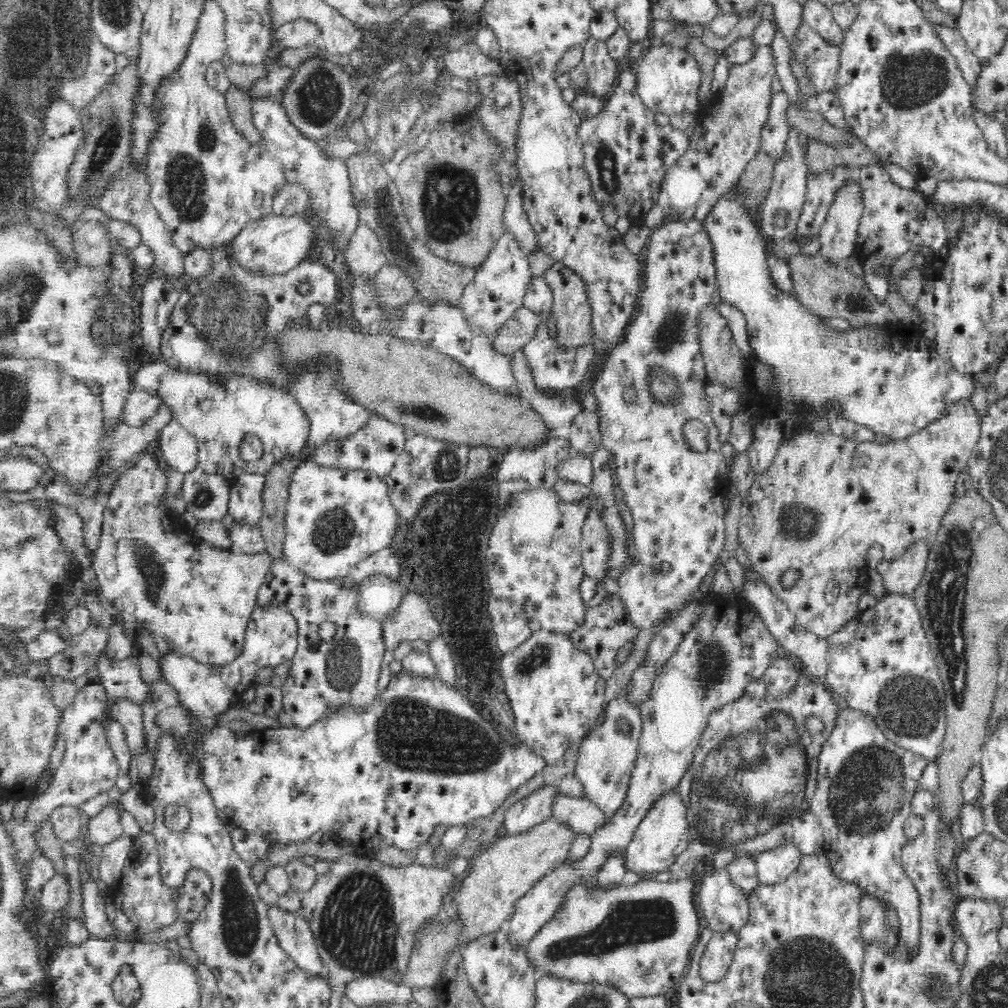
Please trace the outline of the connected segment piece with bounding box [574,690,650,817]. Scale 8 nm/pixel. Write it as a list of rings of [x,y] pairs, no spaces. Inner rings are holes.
[[[626,690],[618,699],[612,699],[603,710],[604,718],[600,726],[589,729],[582,740],[578,742],[579,749],[576,765],[574,766],[574,776],[583,784],[585,794],[596,806],[599,806],[607,816],[612,816],[620,804],[624,802],[629,780],[636,766],[637,754],[640,746],[640,737],[643,729],[642,710],[645,702],[649,699],[650,692],[642,701],[631,700],[626,696]],[[606,712],[608,714],[624,714],[626,718],[632,720],[634,728],[630,730],[628,736],[620,736],[614,728],[606,728]]]

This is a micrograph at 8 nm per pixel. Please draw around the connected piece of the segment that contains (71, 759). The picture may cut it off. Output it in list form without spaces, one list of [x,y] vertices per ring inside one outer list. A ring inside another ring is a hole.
[[[88,682],[76,693],[72,704],[62,710],[63,724],[67,726],[63,730],[66,738],[63,761],[58,769],[52,773],[52,781],[44,794],[39,793],[32,799],[26,812],[26,820],[23,823],[17,823],[13,820],[6,822],[9,833],[21,850],[21,861],[24,864],[32,860],[34,851],[33,828],[40,828],[43,822],[48,821],[53,808],[60,805],[79,808],[86,799],[98,793],[106,793],[115,785],[120,768],[112,749],[108,747],[104,729],[100,725],[100,718],[104,712],[102,709],[104,690],[105,688],[99,682]]]

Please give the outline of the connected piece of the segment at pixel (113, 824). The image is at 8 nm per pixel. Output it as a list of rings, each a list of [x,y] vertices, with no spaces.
[[[110,804],[98,814],[90,816],[86,830],[88,830],[87,837],[90,838],[92,844],[103,846],[106,842],[114,840],[114,836],[123,832],[122,825],[120,825],[120,811],[119,805]]]

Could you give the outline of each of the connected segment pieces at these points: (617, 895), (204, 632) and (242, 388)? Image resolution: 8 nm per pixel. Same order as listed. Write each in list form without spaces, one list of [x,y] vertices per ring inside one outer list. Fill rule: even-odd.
[[[686,876],[680,880],[672,882],[660,882],[655,878],[648,879],[644,882],[638,882],[629,885],[620,885],[611,891],[598,891],[595,881],[589,885],[582,885],[570,891],[568,900],[560,912],[560,916],[556,920],[550,920],[550,924],[546,928],[542,928],[537,936],[529,943],[530,959],[539,967],[540,972],[548,971],[560,976],[564,979],[574,980],[578,982],[598,982],[610,983],[628,995],[628,997],[638,996],[654,996],[654,994],[669,994],[672,995],[680,985],[684,972],[688,968],[688,961],[691,960],[694,944],[697,944],[700,935],[700,924],[698,924],[698,914],[696,913],[696,886],[698,882],[694,880],[694,876]]]
[[[152,449],[142,452],[140,458],[137,460],[134,466],[130,470],[124,472],[124,476],[120,477],[119,483],[116,484],[116,488],[112,490],[112,496],[110,496],[110,502],[104,507],[104,526],[103,535],[95,552],[94,560],[92,562],[94,578],[98,580],[98,584],[102,587],[103,595],[109,604],[120,610],[121,616],[125,621],[124,633],[130,636],[134,640],[134,629],[137,628],[138,632],[142,628],[149,628],[151,632],[159,634],[160,637],[169,644],[169,648],[176,648],[181,650],[202,662],[207,662],[212,665],[228,664],[231,660],[234,660],[236,656],[242,652],[243,640],[244,640],[244,628],[246,628],[246,622],[250,618],[250,613],[257,605],[256,592],[258,588],[264,582],[266,574],[270,571],[273,564],[273,559],[270,554],[266,552],[256,553],[249,555],[239,551],[235,551],[235,554],[226,554],[226,552],[218,552],[214,548],[206,545],[203,541],[200,541],[200,546],[180,546],[184,542],[190,542],[190,538],[180,538],[182,534],[174,530],[174,524],[170,524],[166,514],[161,513],[162,510],[158,508],[158,503],[165,497],[167,490],[167,476],[161,466],[161,460],[156,451]]]
[[[153,358],[144,361],[138,370],[132,374],[132,384],[133,390],[159,396],[163,406],[170,411],[170,416],[178,420],[182,428],[196,440],[198,446],[197,465],[208,473],[218,473],[218,475],[226,476],[229,481],[242,474],[264,474],[278,460],[296,455],[308,444],[309,422],[302,409],[298,407],[296,399],[282,389],[254,381],[251,376],[234,375],[228,377],[224,386],[214,381],[208,381],[204,375],[199,373],[174,371],[168,365],[162,363],[162,360]],[[246,434],[254,434],[260,439],[264,447],[262,459],[254,460],[254,462],[242,460],[240,445]]]

